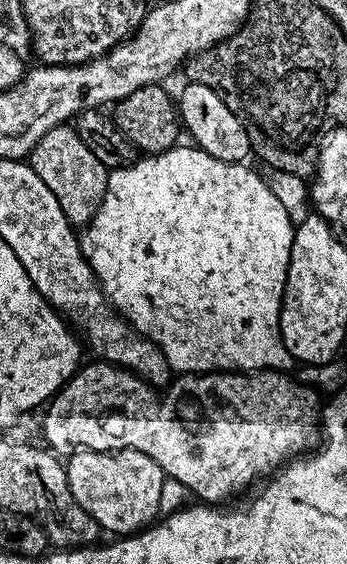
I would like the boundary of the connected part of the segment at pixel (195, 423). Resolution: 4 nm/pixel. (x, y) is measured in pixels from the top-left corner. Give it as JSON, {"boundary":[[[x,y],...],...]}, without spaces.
{"boundary":[[[104,361],[86,362],[84,366],[78,370],[77,374],[49,400],[44,408],[45,420],[42,421],[41,427],[45,430],[44,442],[58,456],[68,457],[74,451],[104,451],[106,453],[116,453],[118,451],[138,451],[147,457],[151,457],[151,461],[155,461],[155,465],[159,465],[159,469],[164,471],[168,478],[179,481],[183,485],[187,485],[190,496],[198,497],[209,505],[221,505],[226,501],[232,500],[234,497],[240,496],[245,486],[252,479],[257,479],[260,475],[268,476],[270,473],[276,472],[282,466],[283,461],[290,457],[296,456],[298,453],[304,452],[305,446],[309,443],[309,430],[319,423],[319,403],[317,407],[318,392],[311,387],[305,387],[298,383],[296,378],[290,377],[288,374],[279,371],[251,371],[248,373],[238,373],[235,371],[214,371],[212,373],[181,373],[170,382],[165,395],[160,399],[158,392],[149,384],[145,383],[134,375],[132,371],[126,371],[123,367],[116,367],[113,363]]]}

